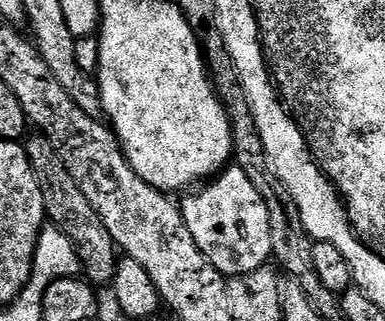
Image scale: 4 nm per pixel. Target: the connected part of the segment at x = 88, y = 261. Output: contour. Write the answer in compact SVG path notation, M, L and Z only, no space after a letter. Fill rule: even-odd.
M44 136L32 137L25 142L26 154L28 163L36 175L36 183L40 183L40 191L44 195L44 207L49 224L64 235L68 235L78 261L82 265L85 280L95 287L109 286L114 280L119 254L116 252L112 235L108 235L108 227L104 227L104 219L96 215L96 207L88 203L84 191L76 187L76 179L68 175L68 167L64 167L64 159L56 155L56 147L52 147L52 143L48 143L48 139Z

